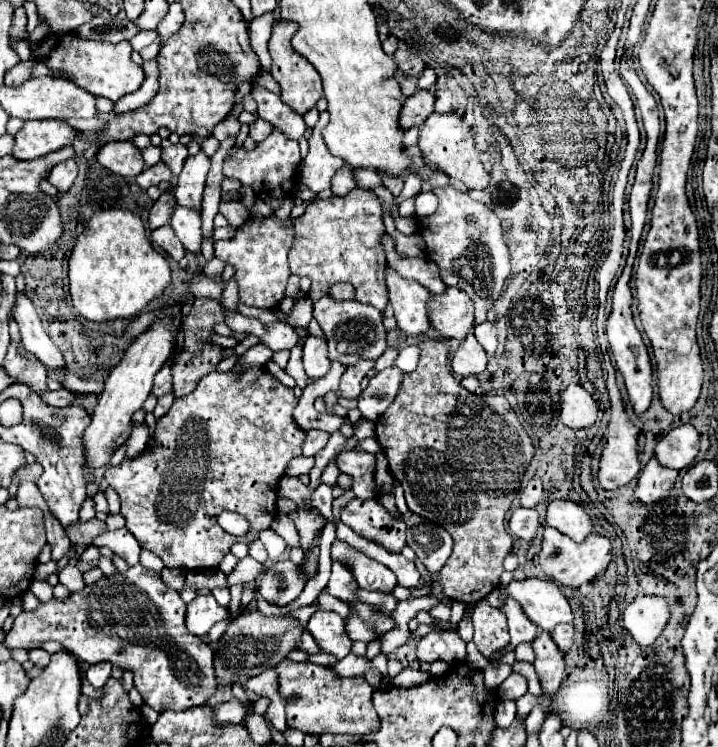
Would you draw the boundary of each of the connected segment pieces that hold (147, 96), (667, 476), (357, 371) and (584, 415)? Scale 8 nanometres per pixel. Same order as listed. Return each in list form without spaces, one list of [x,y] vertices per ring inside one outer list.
[[[145,60],[143,62],[143,70],[145,70],[145,82],[141,84],[141,88],[133,94],[127,94],[125,98],[121,98],[115,104],[115,112],[117,114],[125,114],[125,112],[133,112],[141,106],[145,106],[159,90],[159,68],[157,68],[157,60]]]
[[[653,456],[647,466],[643,468],[637,488],[635,488],[635,496],[641,502],[657,502],[669,496],[669,490],[675,484],[677,478],[677,470],[665,470],[665,466],[661,466],[657,462],[657,458]]]
[[[361,360],[355,366],[349,366],[345,370],[345,374],[341,376],[341,384],[339,384],[339,396],[347,398],[347,400],[355,400],[361,394],[361,380],[367,376],[367,372],[375,366],[375,362],[367,362]]]
[[[569,384],[561,394],[561,420],[565,426],[581,430],[591,428],[599,416],[597,400],[581,386]]]

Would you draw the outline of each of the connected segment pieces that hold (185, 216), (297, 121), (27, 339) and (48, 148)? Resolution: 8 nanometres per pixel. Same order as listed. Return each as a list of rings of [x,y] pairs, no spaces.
[[[177,206],[173,212],[171,228],[175,230],[177,238],[185,246],[187,252],[199,254],[203,232],[201,232],[201,210],[189,210],[185,206]]]
[[[253,86],[251,94],[253,94],[255,102],[257,102],[259,116],[263,120],[271,122],[273,128],[281,130],[289,140],[299,140],[305,134],[307,124],[305,124],[303,116],[289,110],[289,106],[277,94],[269,92],[263,86]]]
[[[17,292],[11,312],[15,322],[19,324],[25,352],[37,356],[45,368],[63,368],[65,360],[61,356],[61,350],[45,334],[41,326],[41,318],[37,316],[31,300],[23,292]]]
[[[25,122],[25,126],[15,134],[13,156],[19,160],[35,160],[49,152],[61,150],[73,144],[77,130],[67,122]]]

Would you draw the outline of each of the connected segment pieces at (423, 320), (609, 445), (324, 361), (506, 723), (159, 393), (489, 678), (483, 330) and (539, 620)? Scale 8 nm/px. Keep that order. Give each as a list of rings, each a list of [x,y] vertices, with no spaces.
[[[387,268],[389,300],[395,308],[397,326],[407,336],[425,336],[433,330],[429,326],[429,298],[431,292],[415,280],[405,280]]]
[[[608,355],[602,358],[602,368],[605,370],[605,378],[607,378],[607,390],[609,390],[609,402],[611,402],[611,420],[607,424],[607,442],[601,454],[601,468],[599,468],[599,484],[605,490],[615,490],[619,486],[629,484],[631,480],[635,480],[641,472],[641,464],[639,464],[639,450],[637,450],[637,438],[639,438],[639,430],[637,426],[631,422],[625,404],[623,404],[623,396],[621,396],[621,388],[617,386],[616,371]]]
[[[313,334],[307,336],[307,342],[303,346],[303,366],[307,376],[313,376],[313,378],[319,378],[329,372],[329,356],[325,350],[325,338],[319,338]]]
[[[503,700],[499,702],[497,706],[497,712],[495,712],[495,722],[499,728],[509,728],[515,720],[515,702],[509,702],[509,700]]]
[[[163,366],[157,376],[155,376],[155,384],[153,384],[153,394],[157,398],[163,398],[165,394],[171,392],[171,370],[169,366]]]
[[[499,664],[499,666],[489,666],[483,674],[485,674],[485,682],[487,682],[487,688],[497,688],[509,674],[513,672],[513,668],[509,664]]]
[[[493,322],[477,324],[477,326],[475,326],[475,336],[477,336],[479,344],[481,344],[489,354],[495,352],[495,348],[497,348],[497,328],[495,328]]]
[[[513,580],[503,592],[505,596],[515,598],[523,606],[527,618],[545,632],[553,632],[553,628],[561,622],[573,622],[569,600],[553,580]]]

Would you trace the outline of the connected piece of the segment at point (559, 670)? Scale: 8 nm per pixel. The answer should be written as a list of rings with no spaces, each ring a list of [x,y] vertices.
[[[541,632],[535,640],[533,640],[533,650],[535,650],[535,670],[539,674],[539,682],[541,688],[547,694],[555,694],[559,684],[565,678],[565,660],[561,650],[557,648],[557,644],[553,642],[551,634]]]

